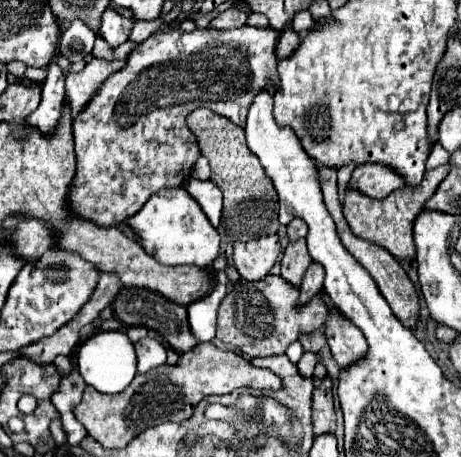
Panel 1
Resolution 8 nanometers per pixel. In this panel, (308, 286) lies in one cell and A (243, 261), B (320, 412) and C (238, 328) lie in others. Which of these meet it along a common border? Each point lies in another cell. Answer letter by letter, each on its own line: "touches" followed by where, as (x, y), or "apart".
A: apart
B: apart
C: touches (306, 303)

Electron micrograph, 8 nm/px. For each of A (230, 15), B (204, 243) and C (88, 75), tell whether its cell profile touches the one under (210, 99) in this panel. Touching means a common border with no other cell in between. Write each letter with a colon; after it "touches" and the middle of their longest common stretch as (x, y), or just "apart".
A: touches (226, 29)
B: touches (150, 197)
C: touches (98, 89)

